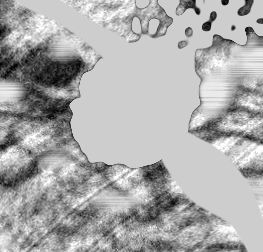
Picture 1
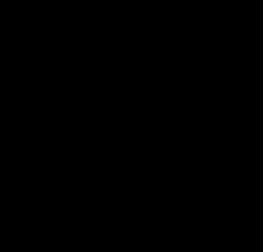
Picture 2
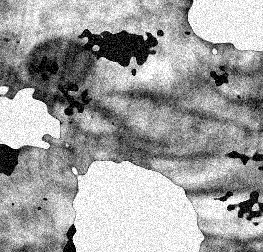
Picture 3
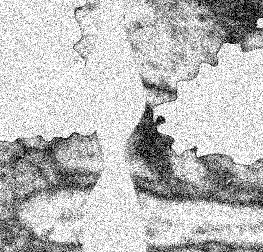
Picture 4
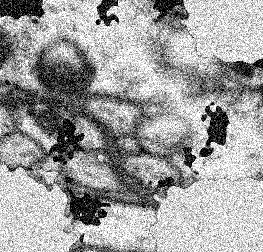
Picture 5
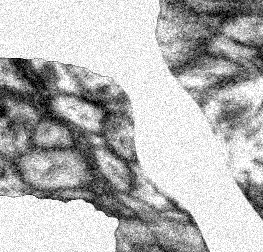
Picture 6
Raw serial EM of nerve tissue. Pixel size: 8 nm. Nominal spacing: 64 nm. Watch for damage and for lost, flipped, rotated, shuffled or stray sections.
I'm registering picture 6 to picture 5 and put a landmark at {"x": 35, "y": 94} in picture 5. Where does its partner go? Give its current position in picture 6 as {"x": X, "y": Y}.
{"x": 8, "y": 90}

